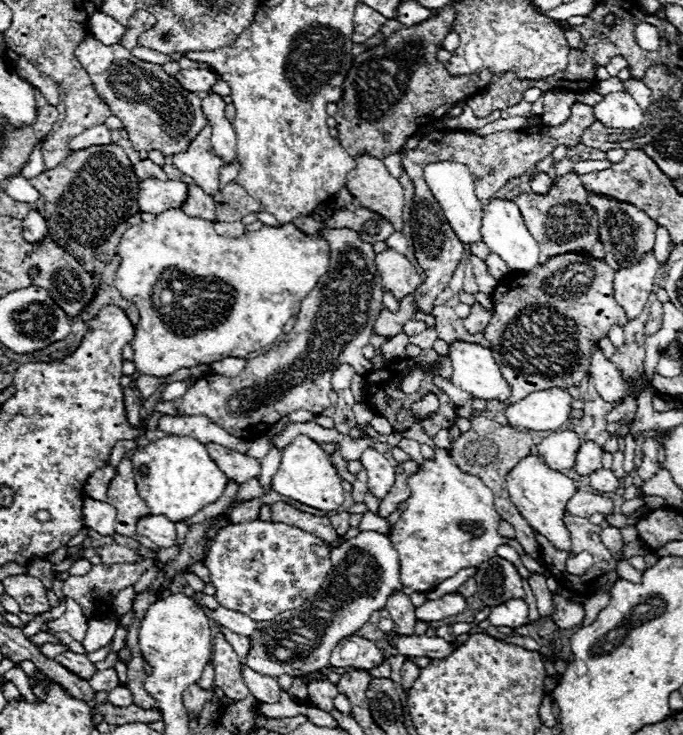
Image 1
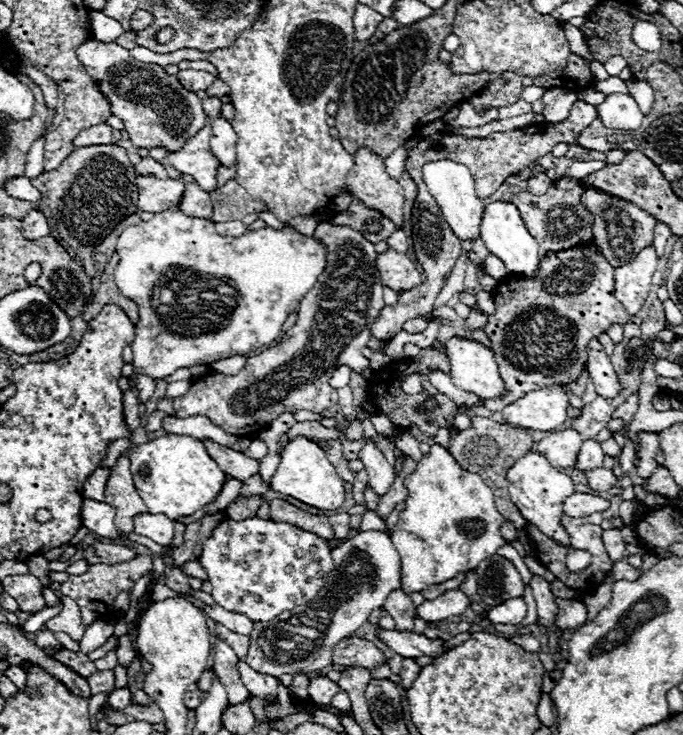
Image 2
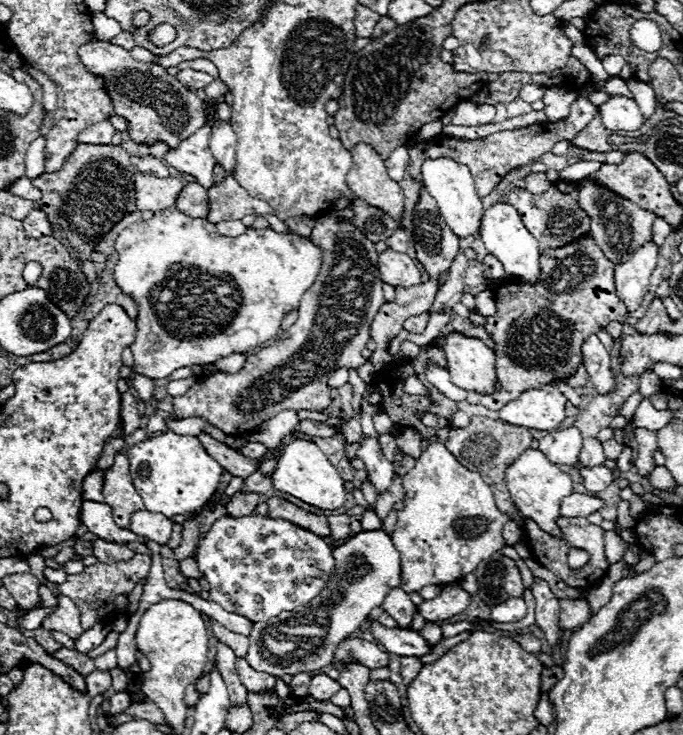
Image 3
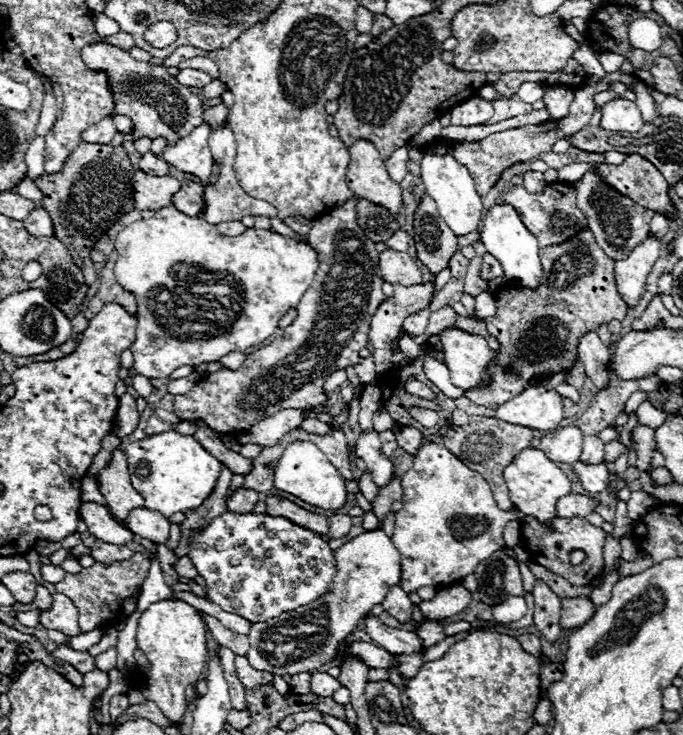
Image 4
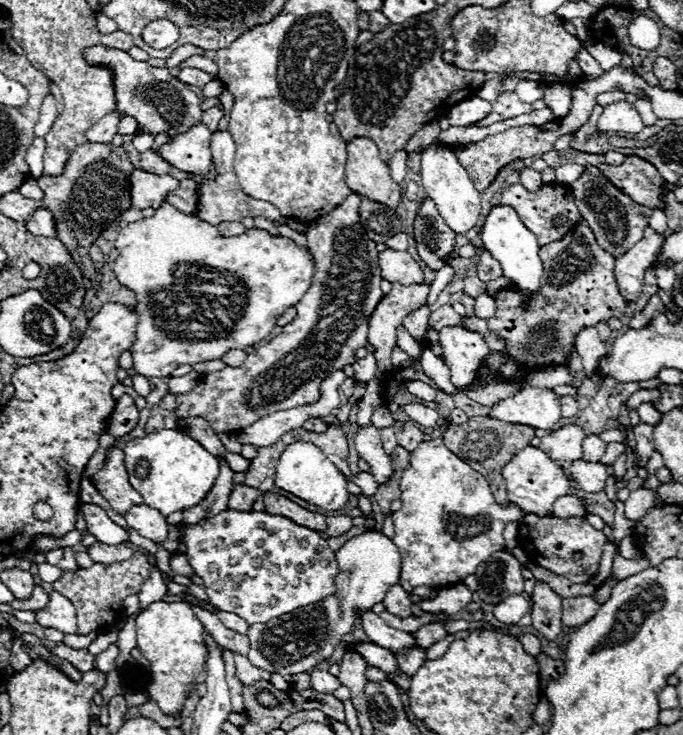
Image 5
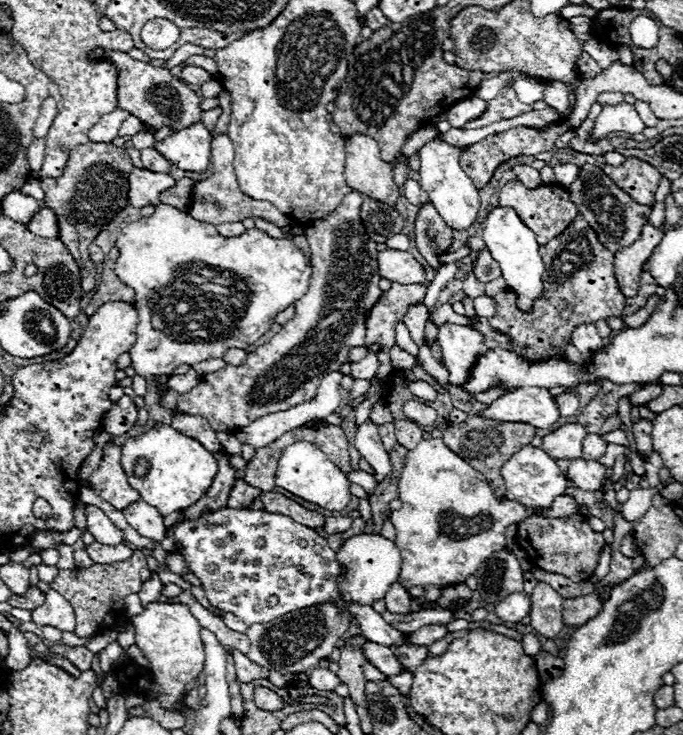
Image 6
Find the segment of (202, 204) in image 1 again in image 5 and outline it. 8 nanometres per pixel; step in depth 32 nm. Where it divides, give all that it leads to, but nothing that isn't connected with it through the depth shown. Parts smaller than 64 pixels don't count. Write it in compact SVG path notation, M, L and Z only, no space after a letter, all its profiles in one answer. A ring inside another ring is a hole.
M182 180L180 188L170 192L168 204L178 208L180 212L186 212L192 216L196 212L196 206L198 206L198 184L192 180Z

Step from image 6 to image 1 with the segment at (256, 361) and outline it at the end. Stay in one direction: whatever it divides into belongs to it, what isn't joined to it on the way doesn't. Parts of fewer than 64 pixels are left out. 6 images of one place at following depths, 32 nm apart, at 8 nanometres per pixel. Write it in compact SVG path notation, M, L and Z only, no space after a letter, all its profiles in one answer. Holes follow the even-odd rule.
M324 228L320 234L330 244L330 268L302 300L292 332L286 334L274 350L248 360L236 378L208 374L196 380L182 398L174 400L180 414L204 414L232 436L254 440L260 438L268 426L278 422L278 418L294 410L308 410L312 414L326 410L332 392L330 378L340 364L350 364L358 374L366 374L372 368L370 360L362 356L362 348L370 342L374 320L384 308L382 284L374 264L376 254L372 244L362 242L358 234L348 228Z

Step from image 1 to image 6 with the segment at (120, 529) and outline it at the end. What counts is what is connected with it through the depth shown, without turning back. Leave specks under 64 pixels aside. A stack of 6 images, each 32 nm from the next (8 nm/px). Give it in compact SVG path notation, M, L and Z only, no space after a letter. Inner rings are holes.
M108 444L104 448L104 458L100 468L88 478L88 484L94 488L98 496L108 500L120 512L128 508L132 502L140 500L140 494L128 484L126 472L122 468L122 452L116 444Z

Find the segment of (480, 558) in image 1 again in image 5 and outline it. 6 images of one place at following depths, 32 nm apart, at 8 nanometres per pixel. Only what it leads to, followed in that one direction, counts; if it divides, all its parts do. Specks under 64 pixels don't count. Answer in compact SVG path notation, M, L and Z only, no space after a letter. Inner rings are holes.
M428 440L422 442L412 454L410 454L410 468L400 478L400 490L402 490L402 510L392 512L396 534L392 542L398 546L402 554L402 574L400 584L406 588L406 592L412 592L418 586L446 586L446 584L458 584L466 576L474 574L478 564L490 558L494 552L504 550L504 528L508 522L520 522L524 518L524 512L510 504L508 508L502 508L486 482L486 478L472 470L466 462L462 462L456 454L452 454L444 442Z

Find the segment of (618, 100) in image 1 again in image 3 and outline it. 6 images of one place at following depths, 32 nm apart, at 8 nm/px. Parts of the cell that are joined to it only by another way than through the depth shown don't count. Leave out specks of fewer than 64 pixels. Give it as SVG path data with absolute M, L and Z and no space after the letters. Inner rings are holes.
M614 94L608 98L608 102L604 102L602 106L598 106L600 118L604 128L608 130L638 130L642 126L644 116L638 110L638 104L632 98Z

